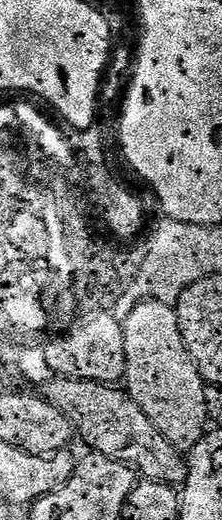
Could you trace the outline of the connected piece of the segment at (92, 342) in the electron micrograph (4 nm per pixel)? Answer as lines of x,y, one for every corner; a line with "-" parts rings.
90,315
78,323
70,335
59,336
59,342
51,346
47,354
46,364
55,367
61,379
118,384
127,373
125,337
107,315

